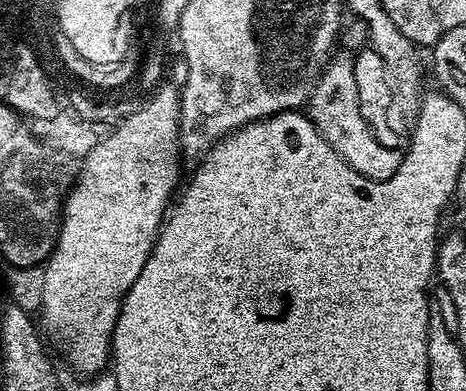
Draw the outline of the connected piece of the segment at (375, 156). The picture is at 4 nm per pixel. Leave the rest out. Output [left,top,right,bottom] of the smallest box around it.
[306,55,402,180]

